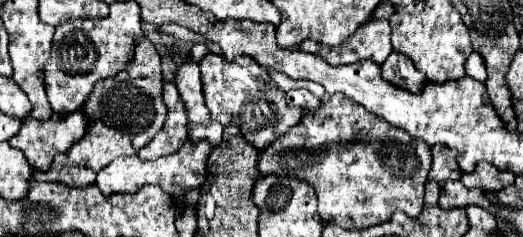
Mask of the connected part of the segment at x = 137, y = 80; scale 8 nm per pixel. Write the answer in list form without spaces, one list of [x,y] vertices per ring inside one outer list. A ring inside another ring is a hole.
[[[140,39],[128,71],[98,81],[94,91],[88,95],[84,105],[92,123],[84,139],[68,149],[68,161],[98,173],[120,155],[136,155],[164,127],[168,111],[162,101],[162,85],[164,79],[160,71],[160,55],[148,39]]]

